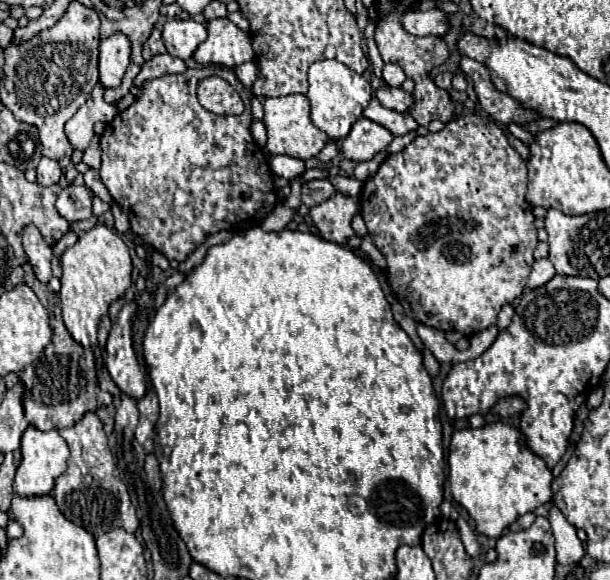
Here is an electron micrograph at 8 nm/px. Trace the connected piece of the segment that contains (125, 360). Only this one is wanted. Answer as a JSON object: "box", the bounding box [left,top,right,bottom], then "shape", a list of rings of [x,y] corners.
{"box":[107,303,145,399],"shape":[[[129,303],[121,309],[107,339],[107,371],[111,381],[129,397],[141,399],[145,395],[145,371],[141,369],[131,341],[133,317],[137,305]]]}

